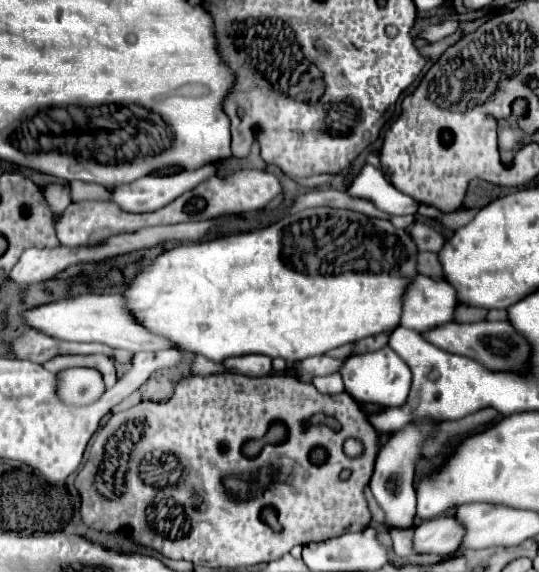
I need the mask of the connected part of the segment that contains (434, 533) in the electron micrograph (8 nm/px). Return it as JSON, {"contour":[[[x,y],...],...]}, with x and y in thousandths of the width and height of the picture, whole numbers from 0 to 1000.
{"contour":[[[818,902],[777,916],[766,930],[770,969],[833,969],[855,951],[859,923],[844,906]]]}

